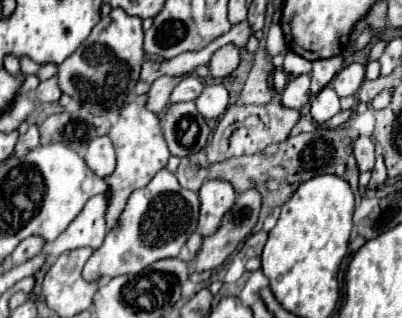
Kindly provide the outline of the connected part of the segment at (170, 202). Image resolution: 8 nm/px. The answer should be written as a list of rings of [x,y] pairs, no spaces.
[[[159,170],[151,182],[127,198],[127,204],[119,216],[115,230],[109,230],[101,248],[93,252],[83,268],[83,278],[87,282],[99,282],[115,278],[121,274],[139,274],[149,264],[161,258],[175,258],[189,238],[195,232],[199,216],[199,196],[197,192],[185,190],[177,176],[169,170]]]

